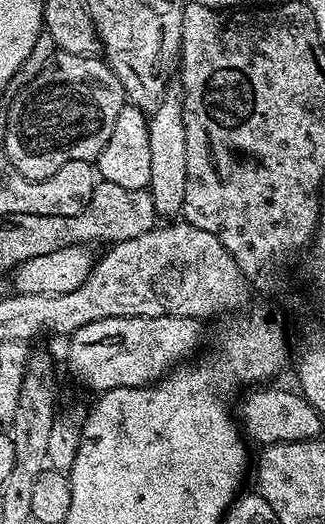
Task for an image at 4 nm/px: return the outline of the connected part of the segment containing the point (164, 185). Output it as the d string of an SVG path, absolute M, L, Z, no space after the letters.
M171 84L149 115L148 143L152 174L148 187L155 215L162 220L174 220L181 215L184 188L188 184L188 144L184 140L184 104L181 85Z

